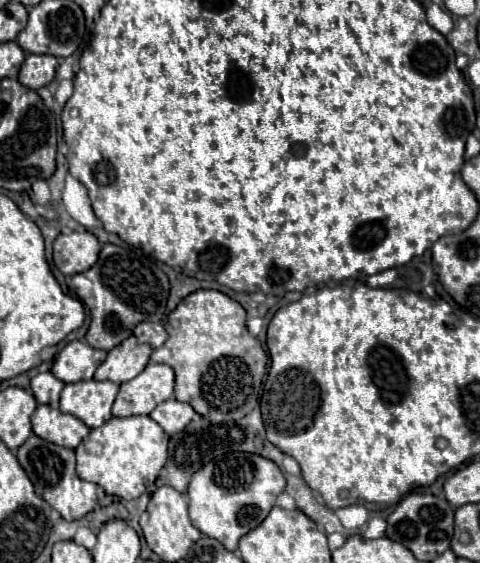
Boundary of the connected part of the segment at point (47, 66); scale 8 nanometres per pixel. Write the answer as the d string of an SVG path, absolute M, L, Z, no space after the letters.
M28 54L22 68L20 68L20 74L18 74L18 80L26 86L26 88L32 88L32 90L38 90L42 86L48 86L54 76L56 76L56 66L58 66L58 60L54 56L38 56L38 54Z

